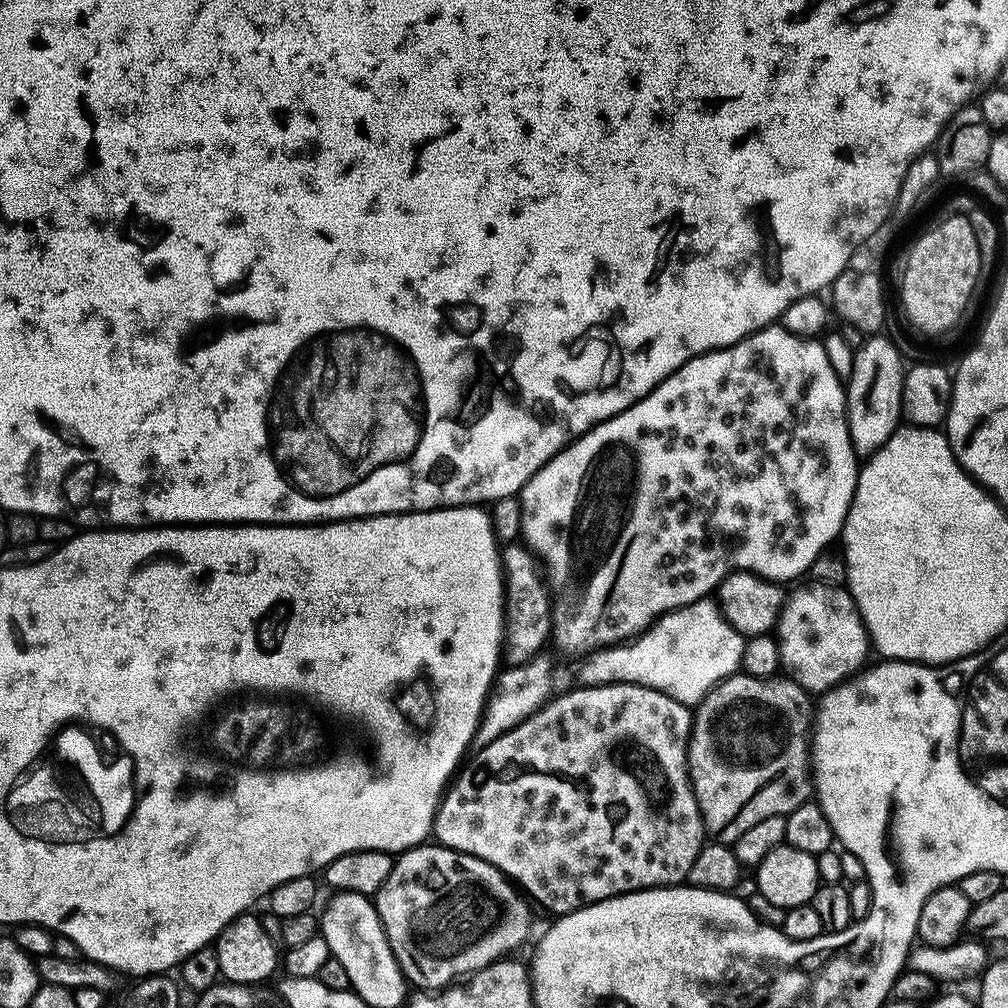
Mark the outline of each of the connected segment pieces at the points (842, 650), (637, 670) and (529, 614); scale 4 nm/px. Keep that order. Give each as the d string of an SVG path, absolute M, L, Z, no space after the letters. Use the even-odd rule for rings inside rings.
M812 584L808 588L800 588L791 593L778 621L778 643L780 649L780 663L783 671L791 679L804 687L809 694L825 694L834 688L839 688L849 678L855 677L864 663L867 665L870 641L868 631L852 601L852 595L844 588L827 588L821 584Z
M711 599L696 600L675 612L665 612L651 628L640 633L627 646L609 646L597 650L587 657L580 668L579 683L584 686L597 684L641 684L664 692L670 698L689 706L700 701L722 680L727 680L741 667L743 662L745 637L724 617L719 603Z
M512 544L503 549L502 564L506 569L506 652L516 662L532 659L541 651L540 648L553 635L552 615L554 604L548 601L548 592L540 585L536 572L532 569L533 553L527 547ZM508 567L508 572L507 568Z

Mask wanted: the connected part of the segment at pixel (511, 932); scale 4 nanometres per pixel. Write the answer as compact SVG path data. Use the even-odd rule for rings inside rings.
M435 842L427 843L409 847L395 857L390 878L377 890L374 903L407 979L417 989L439 990L515 953L512 951L527 938L532 928L532 912L528 909L529 901L490 862L465 852L455 852L453 848L442 848ZM480 896L500 899L504 905L491 908L480 901Z

